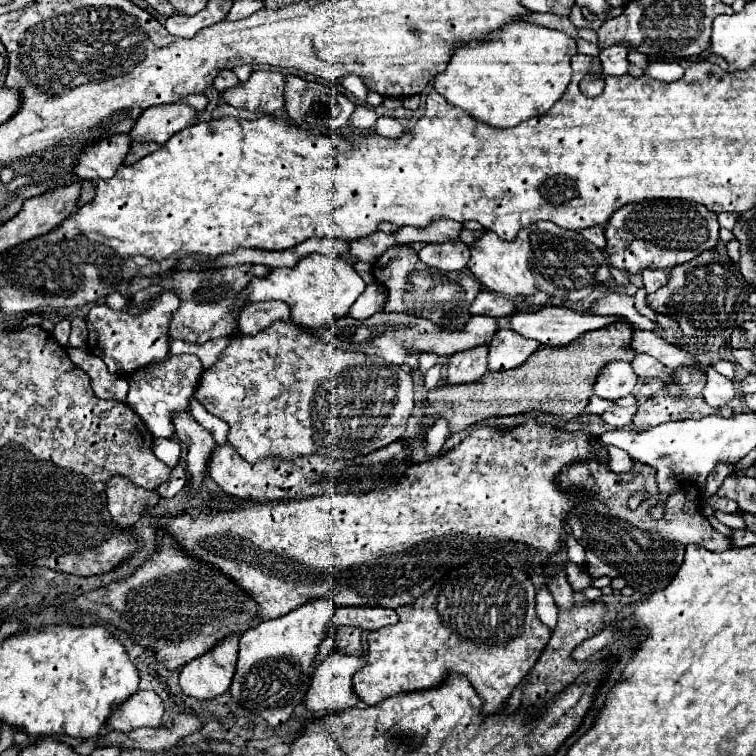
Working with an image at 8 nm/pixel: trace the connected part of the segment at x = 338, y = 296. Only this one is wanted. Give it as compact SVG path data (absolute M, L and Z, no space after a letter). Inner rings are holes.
M309 256L309 260L301 260L295 268L273 268L269 272L267 278L257 278L251 280L251 284L241 292L245 302L263 302L263 300L281 300L289 306L291 310L291 320L303 328L319 328L327 322L333 322L337 318L347 316L351 304L359 298L359 294L365 290L365 282L361 280L361 276L353 270L353 266L349 262L345 262L345 258L341 256Z

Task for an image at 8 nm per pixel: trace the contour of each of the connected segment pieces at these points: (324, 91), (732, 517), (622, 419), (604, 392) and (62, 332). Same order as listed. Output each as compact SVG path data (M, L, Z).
M285 76L285 110L287 116L307 132L331 132L349 124L353 102L343 94L333 94L329 86L303 80L299 76Z
M715 510L713 512L713 516L721 522L721 524L725 524L725 526L729 526L729 528L745 528L745 524L743 524L743 520L741 520L741 516L739 516L739 512L735 512L735 514L727 514L727 512L721 512L721 510Z
M611 406L611 408L607 408L607 410L601 414L601 418L603 418L603 422L607 422L607 424L613 426L613 428L625 428L625 426L631 424L635 410L637 410L635 406L627 406L627 408Z
M613 360L613 362L605 364L603 370L599 372L595 386L593 386L593 394L599 398L605 398L605 400L619 400L619 398L631 394L635 384L637 384L637 376L635 376L631 364Z
M62 320L55 325L53 330L53 338L63 347L68 344L69 336L71 332L71 322L69 320Z

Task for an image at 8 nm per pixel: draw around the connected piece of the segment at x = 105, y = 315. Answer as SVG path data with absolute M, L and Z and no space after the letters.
M161 292L149 300L147 312L129 316L127 312L115 312L105 304L95 304L87 316L89 350L105 360L111 374L129 374L137 368L161 362L169 354L169 316L177 310L177 298L173 292Z

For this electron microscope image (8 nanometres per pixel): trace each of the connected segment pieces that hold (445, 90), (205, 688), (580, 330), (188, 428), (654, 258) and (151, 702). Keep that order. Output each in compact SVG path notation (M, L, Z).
M515 22L503 26L499 32L491 32L485 40L473 40L459 48L447 70L435 78L435 90L459 108L465 108L473 118L491 124L495 128L517 126L529 118L545 114L563 94L571 80L571 56L577 54L575 42L559 30L549 30L529 22Z
M231 634L221 638L221 644L215 644L213 650L183 666L181 688L187 696L207 700L229 690L237 664L239 636Z
M549 306L537 312L517 312L511 316L511 328L515 332L519 332L525 338L533 338L543 346L565 346L569 342L573 342L575 338L579 338L581 334L589 332L589 330L599 330L605 328L609 324L615 324L619 320L625 320L623 316L599 316L593 314L589 310L579 312L579 310L571 310L565 306Z
M177 412L173 416L173 426L175 426L175 436L189 446L187 466L191 472L193 486L197 486L203 482L207 460L217 444L213 436L205 428L201 428L189 412Z
M645 200L625 204L605 224L609 264L629 274L643 272L645 268L673 268L693 260L705 250L713 250L719 242L717 214L705 206L687 200Z
M139 690L131 694L125 702L113 706L113 712L109 714L105 726L109 730L119 732L133 732L137 728L157 728L161 726L163 716L163 702L161 698L151 690Z

